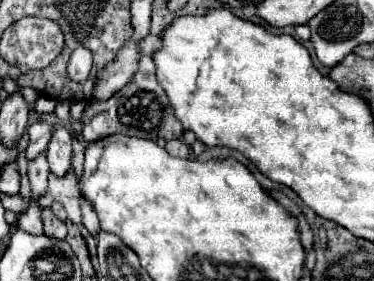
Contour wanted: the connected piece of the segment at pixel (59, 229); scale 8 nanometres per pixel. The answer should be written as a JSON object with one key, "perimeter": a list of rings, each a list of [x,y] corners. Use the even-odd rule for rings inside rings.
{"perimeter":[[[44,208],[42,220],[44,220],[44,234],[46,234],[48,238],[56,238],[56,240],[64,240],[64,238],[66,238],[66,224],[60,222],[60,220],[50,212],[50,208]]]}

